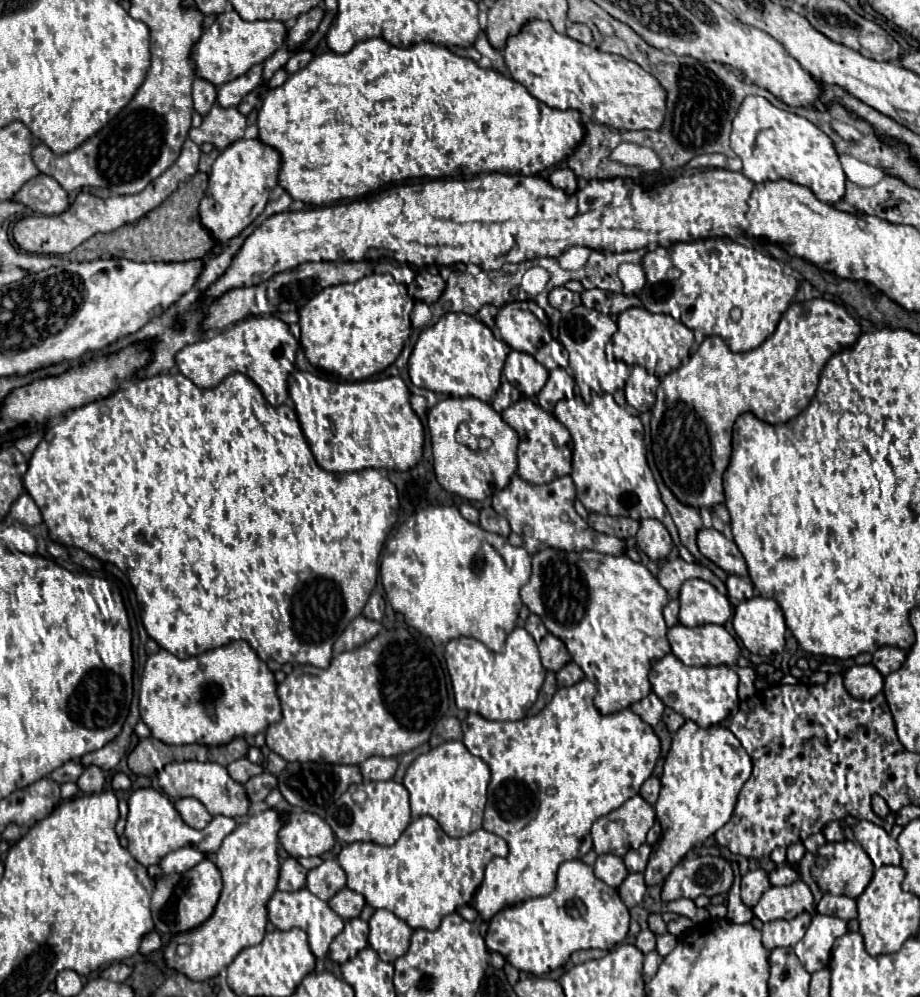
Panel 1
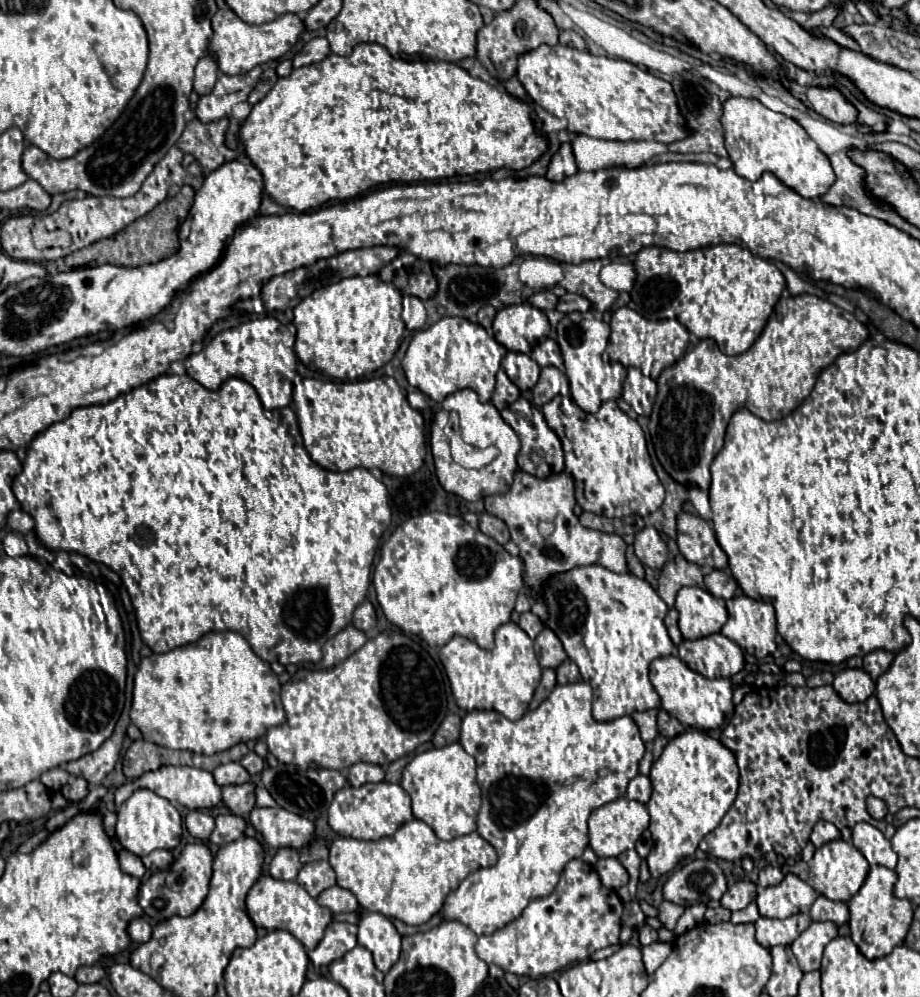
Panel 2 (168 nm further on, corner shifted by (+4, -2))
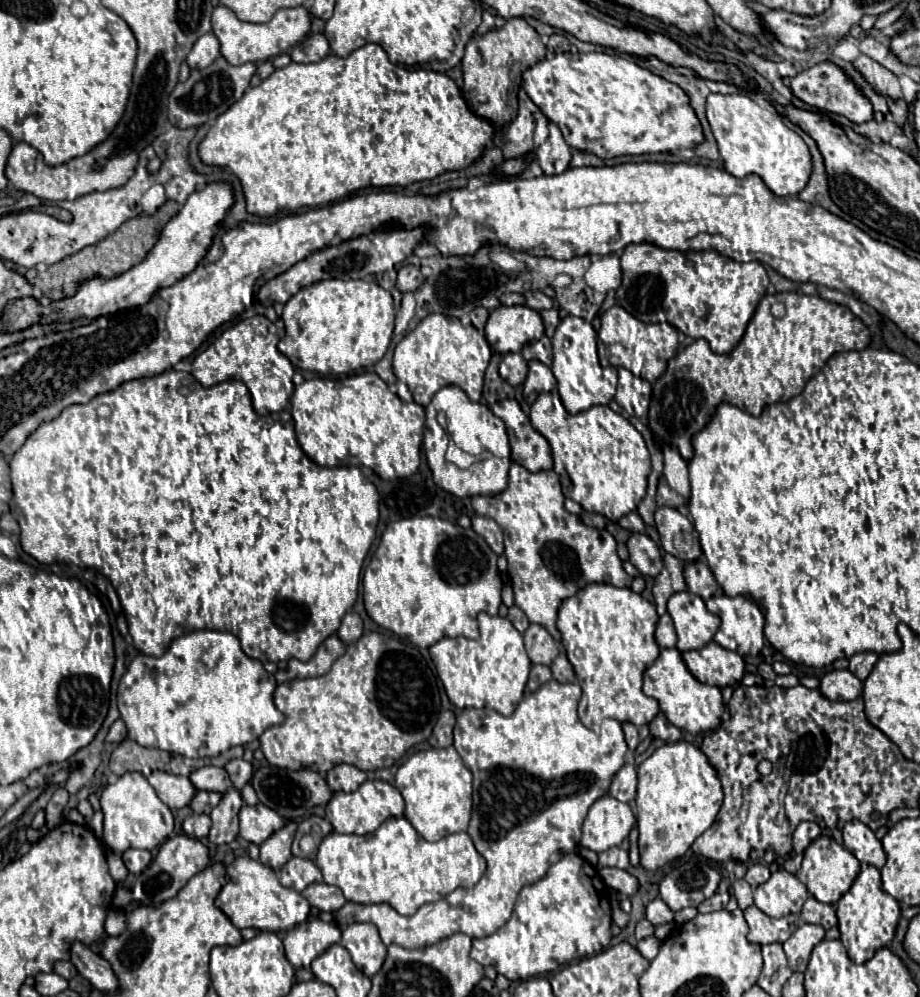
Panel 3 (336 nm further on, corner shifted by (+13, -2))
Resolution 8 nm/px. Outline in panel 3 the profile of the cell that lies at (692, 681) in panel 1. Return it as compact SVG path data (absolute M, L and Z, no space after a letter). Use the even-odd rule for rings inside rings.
M661 649L657 661L643 675L643 693L659 701L665 717L687 733L703 733L711 731L721 724L721 713L724 712L721 691L717 687L699 683L687 669L683 655L679 649Z

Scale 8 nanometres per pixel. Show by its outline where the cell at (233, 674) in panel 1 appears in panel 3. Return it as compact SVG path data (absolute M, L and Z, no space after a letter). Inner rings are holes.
M193 631L193 633L185 633L181 637L177 637L171 647L165 651L163 657L147 657L147 655L137 655L131 665L127 667L127 673L121 677L119 681L119 689L117 689L117 705L119 705L119 713L121 713L121 719L125 721L127 725L127 735L129 739L137 741L139 745L143 747L155 747L155 749L163 749L163 751L171 751L171 753L179 753L179 755L185 755L185 757L213 757L213 755L219 755L221 751L227 751L229 747L235 747L235 745L247 745L255 739L259 739L259 735L271 727L271 725L277 725L281 723L281 719L285 719L281 715L281 711L277 711L277 707L274 705L273 694L277 687L277 681L271 673L267 673L261 665L261 661L257 659L251 659L243 653L241 645L239 645L239 639L233 635L233 633L227 633L227 631Z

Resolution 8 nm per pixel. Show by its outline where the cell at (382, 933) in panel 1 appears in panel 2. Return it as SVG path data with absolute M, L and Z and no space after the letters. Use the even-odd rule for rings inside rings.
M364 913L358 923L358 943L374 955L376 967L386 973L400 957L400 935L382 913Z

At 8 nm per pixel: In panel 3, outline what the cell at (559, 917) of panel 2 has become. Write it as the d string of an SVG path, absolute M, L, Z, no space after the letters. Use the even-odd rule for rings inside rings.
M573 851L551 865L543 879L521 889L511 919L493 935L473 939L471 957L483 967L495 967L497 973L505 975L509 981L525 981L555 971L573 959L599 953L609 943L609 887L599 871Z

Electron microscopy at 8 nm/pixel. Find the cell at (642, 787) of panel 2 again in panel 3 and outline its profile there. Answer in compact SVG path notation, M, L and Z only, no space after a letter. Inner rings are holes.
M625 763L613 777L611 787L609 787L609 795L619 799L619 801L633 801L637 795L637 771L635 765Z

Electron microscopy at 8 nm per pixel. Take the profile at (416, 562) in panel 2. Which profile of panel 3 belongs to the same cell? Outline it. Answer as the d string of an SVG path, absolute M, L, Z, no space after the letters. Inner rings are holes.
M411 517L395 521L385 529L375 551L375 561L369 561L363 573L363 603L367 615L379 627L393 631L417 647L431 647L441 637L463 635L467 639L477 639L477 613L489 611L489 615L497 615L501 587L497 555L473 529L463 529L437 517Z

